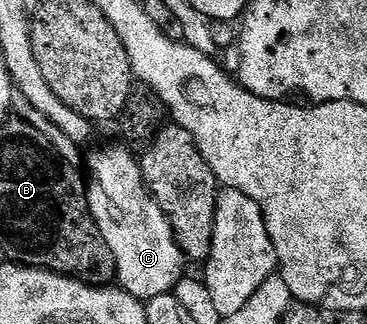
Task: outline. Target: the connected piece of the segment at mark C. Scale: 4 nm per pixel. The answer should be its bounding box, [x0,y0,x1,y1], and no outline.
[86,148,185,302]

